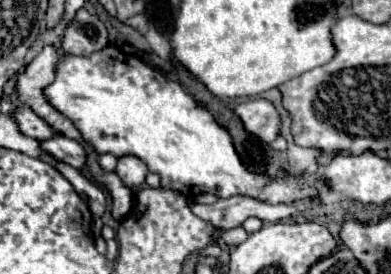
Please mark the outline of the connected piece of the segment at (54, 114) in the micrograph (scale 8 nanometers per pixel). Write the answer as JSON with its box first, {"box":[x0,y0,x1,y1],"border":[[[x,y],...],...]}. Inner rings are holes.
{"box":[16,45,84,143],"border":[[[48,45],[44,47],[34,59],[32,63],[28,63],[24,67],[24,71],[18,75],[16,79],[16,93],[18,93],[18,101],[28,105],[38,117],[42,117],[56,133],[74,139],[78,143],[84,143],[82,135],[78,133],[78,129],[72,125],[70,119],[66,119],[64,115],[60,115],[44,97],[42,89],[46,85],[50,85],[54,81],[54,69],[56,69],[56,61],[60,59],[56,47]]]}

